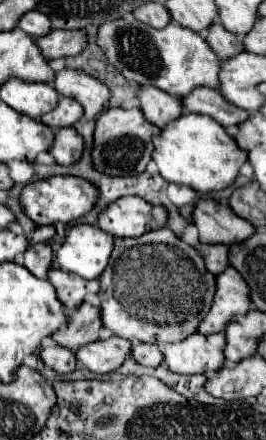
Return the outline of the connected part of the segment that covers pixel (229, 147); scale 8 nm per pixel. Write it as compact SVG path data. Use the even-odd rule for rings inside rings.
M184 112L180 118L168 122L160 136L154 136L152 160L156 162L164 180L190 186L198 192L214 192L230 186L238 176L240 166L246 162L246 154L224 132L224 128L202 114Z

